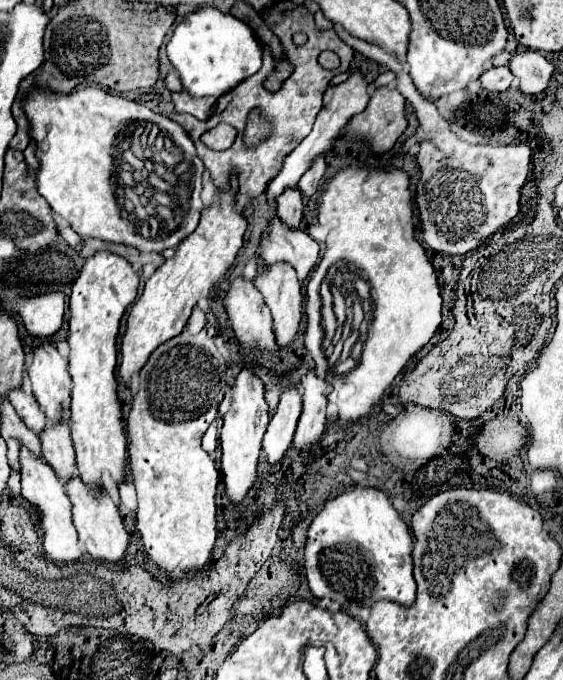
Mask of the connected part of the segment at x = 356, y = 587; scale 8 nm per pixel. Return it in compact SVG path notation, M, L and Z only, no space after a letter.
M355 487L331 501L315 515L307 529L305 541L305 577L309 589L315 597L329 597L343 607L357 603L371 607L379 599L391 599L399 605L411 605L415 601L415 579L413 579L413 563L411 563L411 547L413 539L409 527L401 519L401 515L393 509L391 499L373 487Z

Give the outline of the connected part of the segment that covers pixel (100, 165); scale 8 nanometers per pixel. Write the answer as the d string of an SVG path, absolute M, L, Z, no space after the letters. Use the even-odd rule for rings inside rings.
M31 87L21 103L29 119L29 137L37 143L35 157L41 165L37 191L57 215L69 221L75 233L159 253L167 247L177 247L177 243L197 227L199 211L203 209L201 175L205 167L195 153L191 137L179 123L127 97L105 93L105 89L99 87L85 87L65 95L43 87ZM133 121L151 121L159 125L161 133L171 141L171 151L181 151L181 157L165 165L163 179L153 187L149 205L133 205L131 213L123 217L123 207L115 197L113 153L115 139L123 135L123 129Z

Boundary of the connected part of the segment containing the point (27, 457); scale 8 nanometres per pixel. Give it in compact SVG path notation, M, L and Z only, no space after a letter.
M21 447L19 451L19 463L21 463L21 495L33 503L41 513L41 531L43 531L43 547L45 555L53 561L77 561L83 551L77 545L77 531L71 521L71 501L65 495L63 483L59 481L57 473L51 469L43 457L35 457L27 447Z

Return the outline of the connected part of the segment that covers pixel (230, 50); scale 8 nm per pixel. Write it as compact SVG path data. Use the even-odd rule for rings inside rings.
M201 5L197 11L185 15L185 19L175 27L167 43L167 55L173 67L179 71L185 91L189 91L193 97L209 97L209 95L221 97L261 69L261 43L255 37L253 29L245 21L233 17L231 13L221 13L217 7L209 5Z

